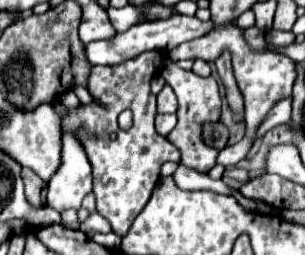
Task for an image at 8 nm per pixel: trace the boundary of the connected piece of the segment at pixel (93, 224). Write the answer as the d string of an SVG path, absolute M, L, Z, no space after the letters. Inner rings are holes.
M92 213L92 215L88 215L88 219L82 223L82 227L80 227L84 233L88 233L88 231L98 231L98 233L108 233L110 231L110 223L102 217L102 215L98 215L98 213Z

